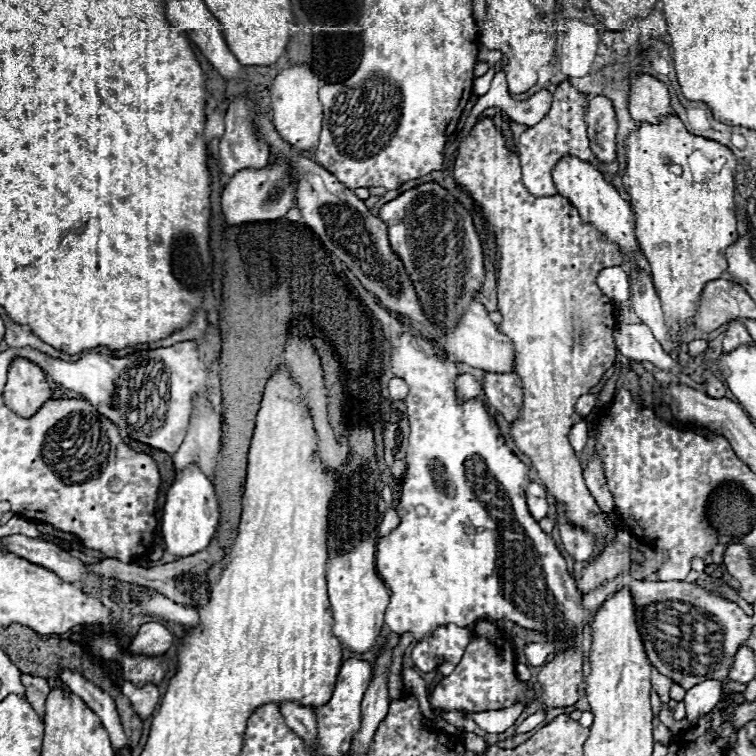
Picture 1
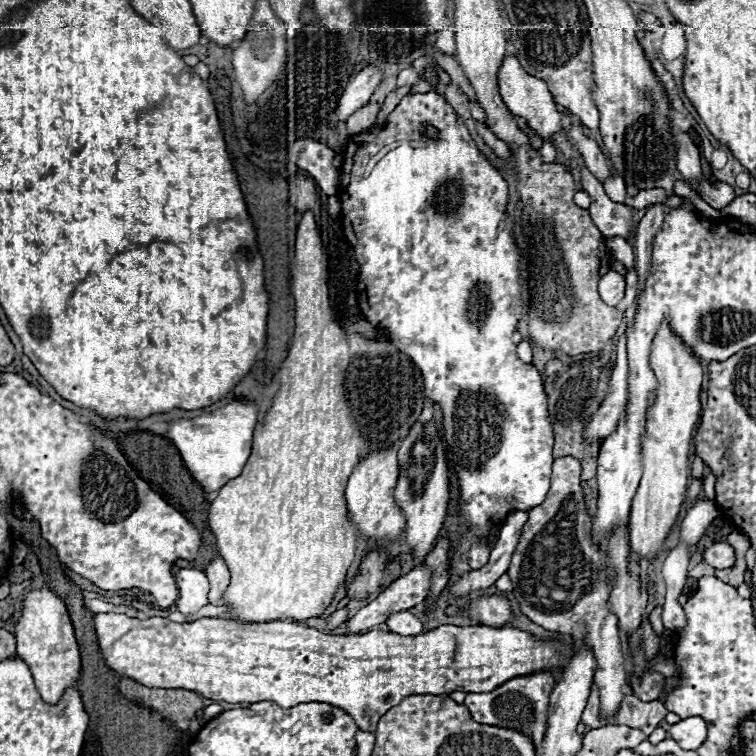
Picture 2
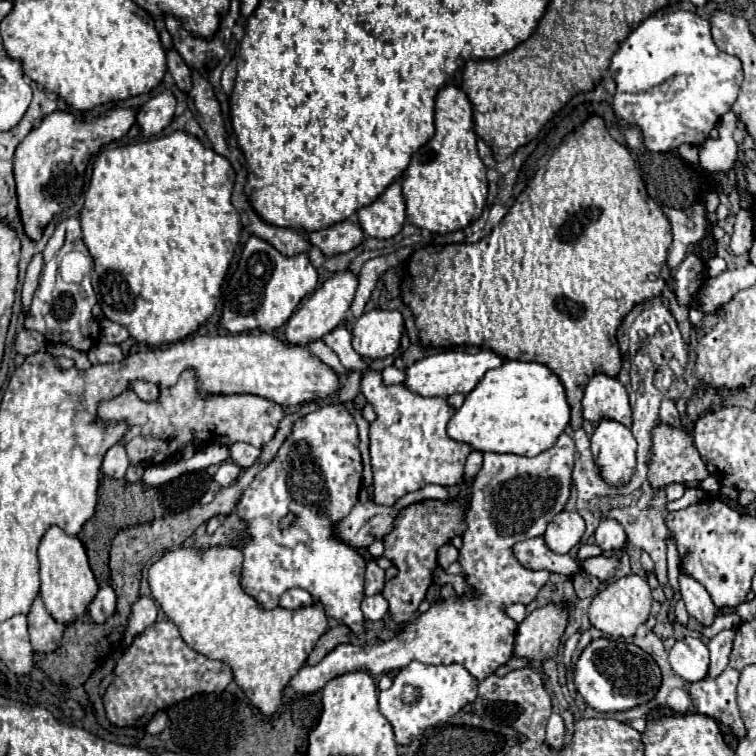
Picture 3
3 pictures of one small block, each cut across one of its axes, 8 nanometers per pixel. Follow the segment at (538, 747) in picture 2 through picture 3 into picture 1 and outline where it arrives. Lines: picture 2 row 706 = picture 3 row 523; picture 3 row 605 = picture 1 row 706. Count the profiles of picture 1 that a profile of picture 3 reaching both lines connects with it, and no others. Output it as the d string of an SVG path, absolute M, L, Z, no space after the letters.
M478 620L472 628L472 640L462 656L462 662L454 668L454 672L438 682L430 696L432 708L442 710L460 710L468 712L484 712L484 710L504 710L522 702L528 706L536 698L536 692L528 686L528 682L520 680L516 674L514 662L514 646L512 640L490 620Z

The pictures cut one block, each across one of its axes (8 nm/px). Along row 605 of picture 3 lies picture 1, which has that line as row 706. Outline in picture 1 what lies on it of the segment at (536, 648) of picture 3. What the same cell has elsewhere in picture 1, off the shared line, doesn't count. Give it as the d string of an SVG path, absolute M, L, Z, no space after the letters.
M576 646L556 654L538 674L540 702L546 708L574 706L578 702L578 686L582 684L582 652Z

